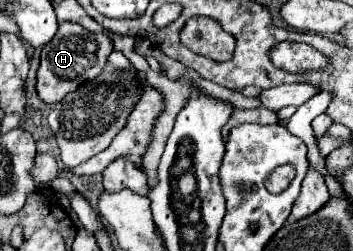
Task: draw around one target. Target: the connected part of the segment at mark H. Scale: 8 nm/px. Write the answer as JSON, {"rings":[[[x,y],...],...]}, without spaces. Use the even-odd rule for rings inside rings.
{"rings":[[[60,22],[56,36],[40,52],[40,68],[36,90],[46,104],[60,102],[68,92],[78,90],[84,82],[96,78],[102,72],[108,54],[112,52],[112,40],[104,34],[92,34],[80,24]]]}

